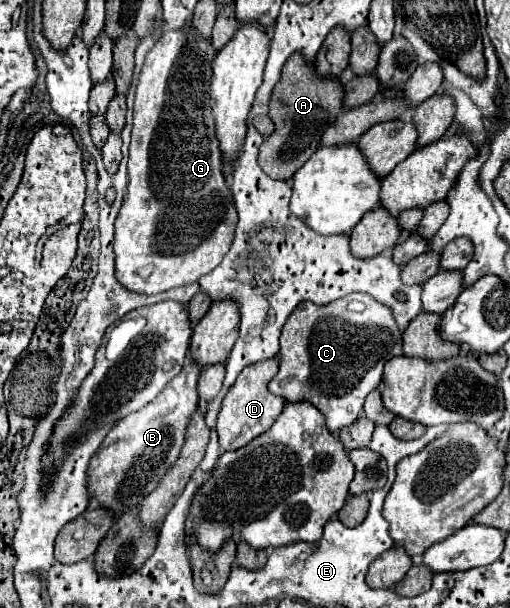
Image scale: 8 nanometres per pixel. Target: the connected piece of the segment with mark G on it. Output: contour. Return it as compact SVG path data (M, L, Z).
M189 27L179 29L179 31L169 31L163 33L163 37L155 43L155 47L147 53L141 75L139 75L139 85L137 85L137 95L135 95L135 111L133 111L133 133L131 133L131 145L129 145L129 183L127 183L127 193L123 199L123 205L119 209L117 221L115 221L115 279L129 289L131 293L143 293L143 295L155 295L169 291L173 287L189 285L195 283L199 277L207 275L213 271L225 253L229 251L229 245L233 241L235 225L237 225L237 213L233 209L233 197L225 185L223 173L221 173L221 151L217 145L215 137L215 125L213 117L209 113L209 85L211 85L211 63L207 57L213 57L213 47L209 41L205 41L201 35L193 33Z

